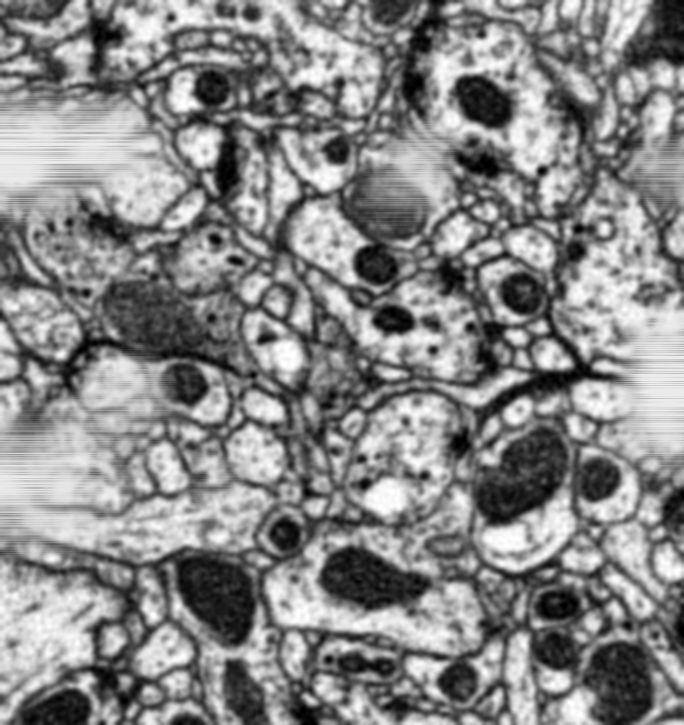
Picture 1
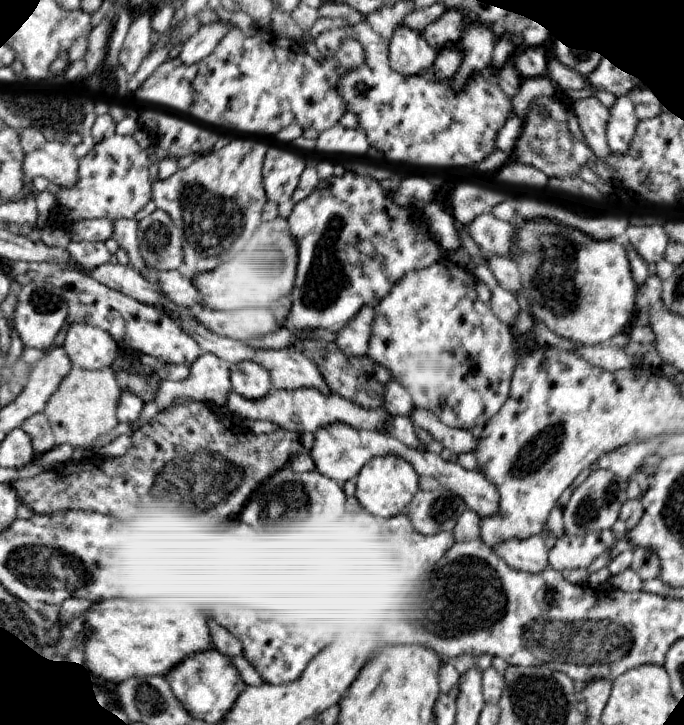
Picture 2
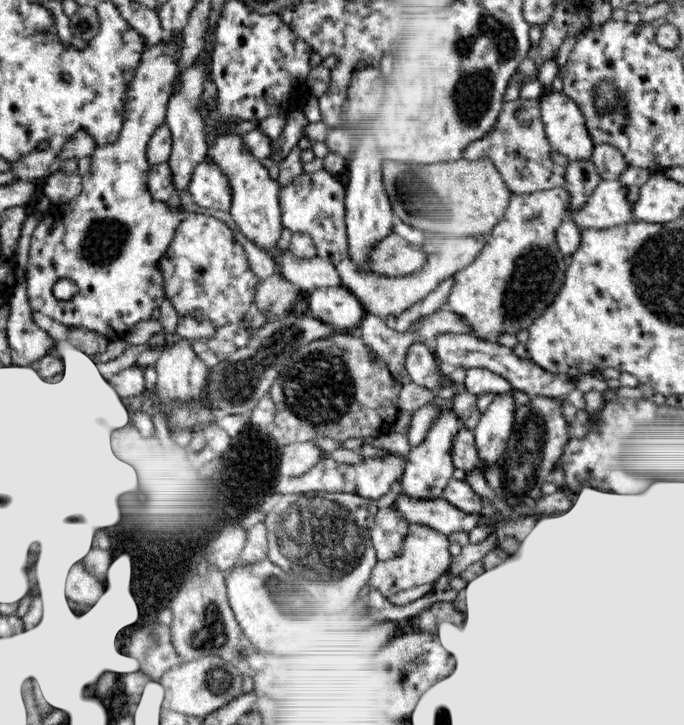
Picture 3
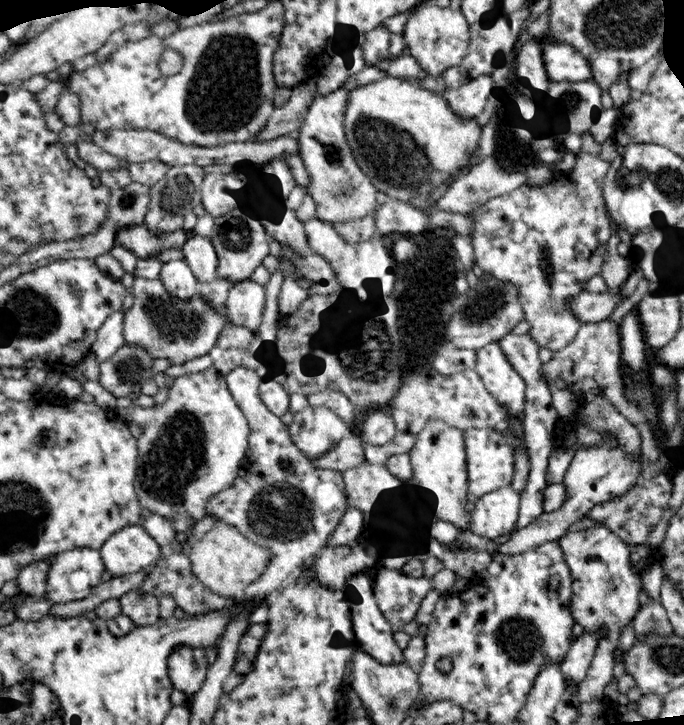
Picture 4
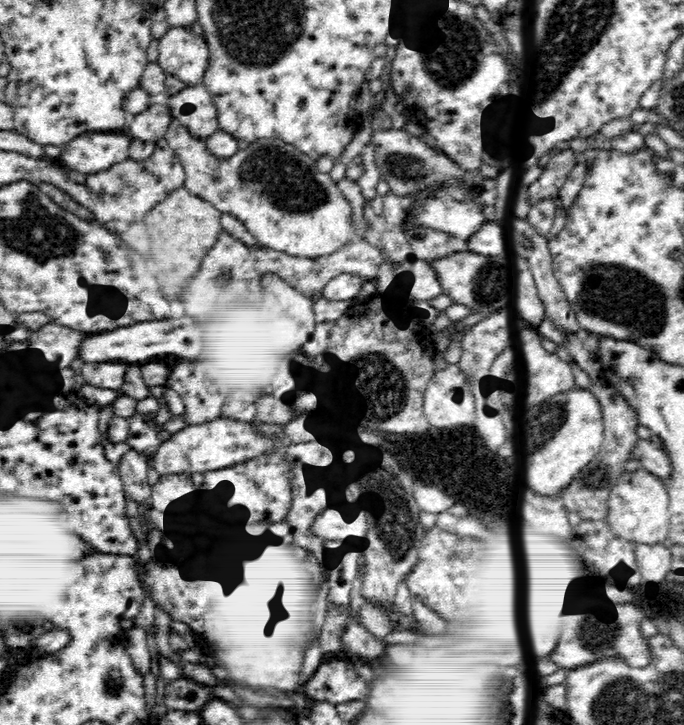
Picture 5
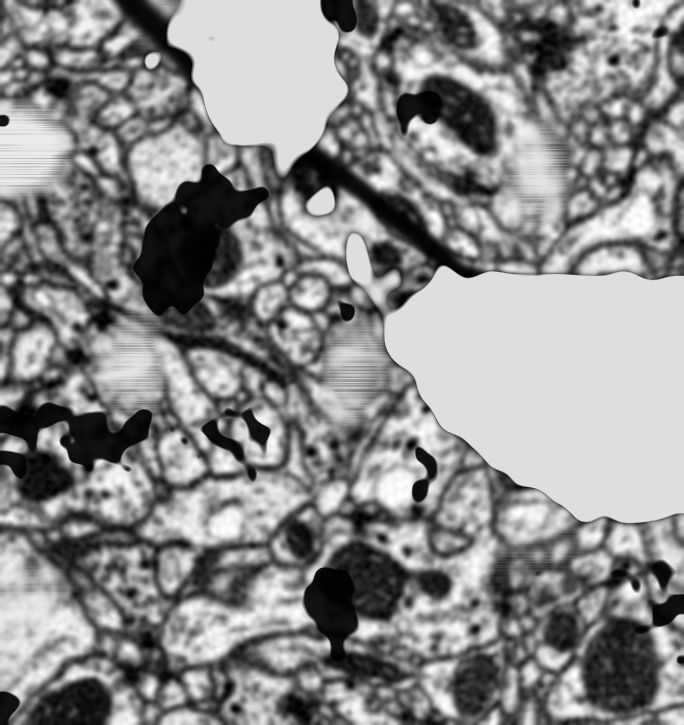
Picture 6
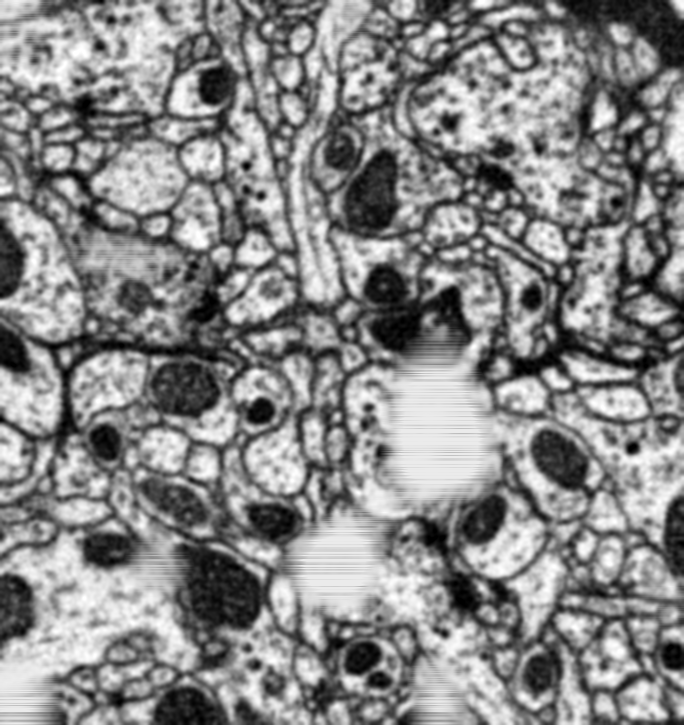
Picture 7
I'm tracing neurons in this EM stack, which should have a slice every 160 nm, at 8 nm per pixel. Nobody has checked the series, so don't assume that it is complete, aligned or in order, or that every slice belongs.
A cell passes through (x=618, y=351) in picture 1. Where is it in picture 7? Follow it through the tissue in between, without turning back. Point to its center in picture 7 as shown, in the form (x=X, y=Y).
(x=589, y=307)

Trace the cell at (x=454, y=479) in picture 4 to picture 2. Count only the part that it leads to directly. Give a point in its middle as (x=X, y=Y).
(x=387, y=486)

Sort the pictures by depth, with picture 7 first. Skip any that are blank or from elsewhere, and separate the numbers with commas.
7, 2, 1, 6, 4, 5, 3

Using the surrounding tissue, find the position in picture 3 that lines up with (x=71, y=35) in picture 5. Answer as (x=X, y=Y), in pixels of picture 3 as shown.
(x=672, y=90)

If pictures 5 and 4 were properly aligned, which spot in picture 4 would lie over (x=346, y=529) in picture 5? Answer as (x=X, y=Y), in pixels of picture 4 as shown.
(x=508, y=344)

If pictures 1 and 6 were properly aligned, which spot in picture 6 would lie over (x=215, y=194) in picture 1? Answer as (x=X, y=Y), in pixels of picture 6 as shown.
(x=235, y=164)

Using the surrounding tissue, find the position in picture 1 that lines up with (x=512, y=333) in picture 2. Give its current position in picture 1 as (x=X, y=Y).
(x=444, y=495)

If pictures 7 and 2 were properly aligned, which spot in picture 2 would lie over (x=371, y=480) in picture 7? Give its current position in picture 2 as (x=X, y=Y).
(x=455, y=398)

